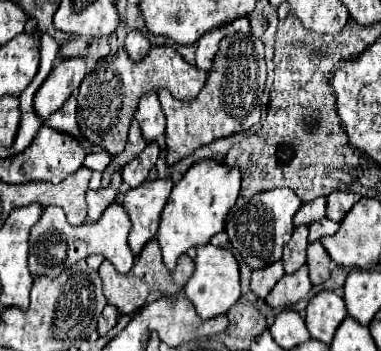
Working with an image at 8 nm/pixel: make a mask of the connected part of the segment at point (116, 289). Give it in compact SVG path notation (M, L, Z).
M153 239L153 241L149 241L145 245L145 249L141 251L141 255L135 259L135 265L129 271L129 275L117 273L113 269L113 265L109 265L109 261L103 261L101 267L99 267L99 277L103 281L103 295L105 295L107 303L113 305L113 307L117 307L117 311L121 315L133 315L133 313L137 313L147 303L147 299L149 299L151 293L161 293L161 295L167 295L167 297L181 295L181 291L183 291L185 283L189 281L189 277L193 275L193 271L195 271L193 259L189 259L187 255L183 255L179 259L175 271L169 273L169 269L165 269L165 265L163 265L161 251L159 251L159 247L157 247L157 243Z

